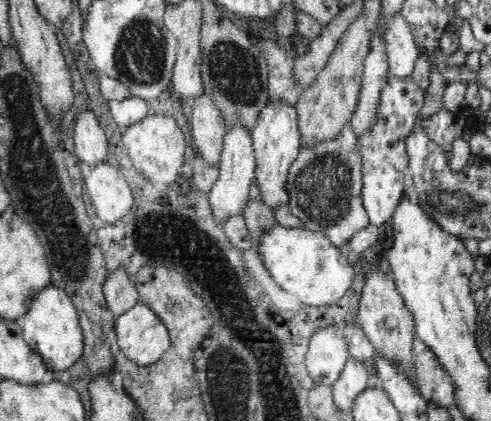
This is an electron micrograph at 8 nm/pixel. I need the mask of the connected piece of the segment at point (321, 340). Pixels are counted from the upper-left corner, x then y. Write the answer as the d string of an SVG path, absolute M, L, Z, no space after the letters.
M335 324L316 330L308 342L307 371L314 384L332 386L346 366L350 353L344 334Z

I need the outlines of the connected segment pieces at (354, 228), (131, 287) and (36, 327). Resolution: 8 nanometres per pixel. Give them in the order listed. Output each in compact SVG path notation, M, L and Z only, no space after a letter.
M346 125L332 140L318 142L315 146L301 146L296 160L289 169L287 183L288 206L303 226L314 232L326 234L338 248L369 225L361 197L362 156L357 146L357 136L352 126Z
M116 269L109 273L102 290L107 307L116 317L139 302L139 294L132 276L124 269Z
M48 284L43 290L36 292L27 314L18 321L18 324L28 346L42 357L49 370L56 373L66 372L79 362L84 348L84 335L76 307L61 288Z

